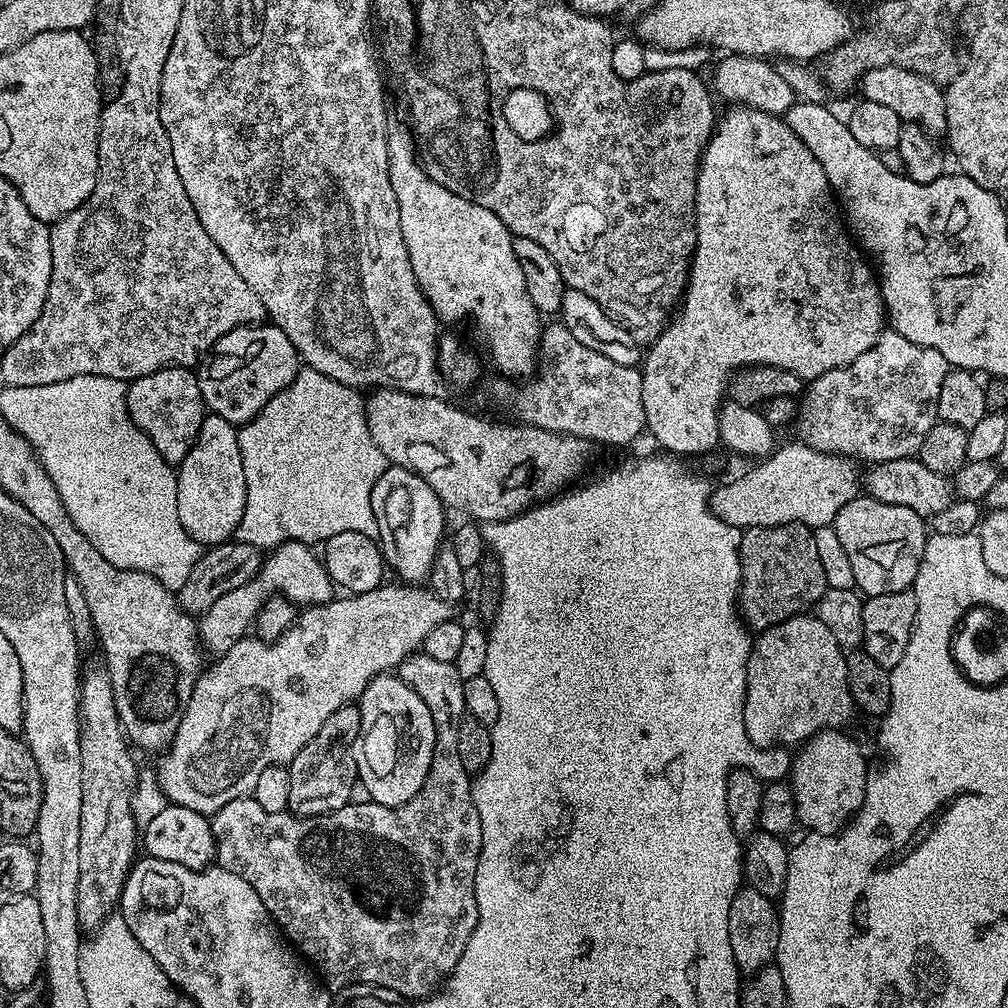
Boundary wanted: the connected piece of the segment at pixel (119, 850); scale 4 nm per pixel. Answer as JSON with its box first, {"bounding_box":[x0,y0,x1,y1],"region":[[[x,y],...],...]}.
{"bounding_box":[78,667,138,934],"region":[[[85,667],[80,681],[82,818],[78,838],[78,922],[88,934],[95,933],[114,906],[119,905],[124,883],[138,856],[138,825],[132,809],[138,763],[120,726],[108,669],[99,667]]]}

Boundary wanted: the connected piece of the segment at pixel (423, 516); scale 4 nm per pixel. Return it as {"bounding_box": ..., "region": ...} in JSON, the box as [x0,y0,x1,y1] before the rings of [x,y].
{"bounding_box":[374,466,446,585],"region":[[[390,466],[374,482],[374,507],[378,543],[387,567],[393,568],[405,585],[423,585],[431,577],[432,563],[442,547],[446,505],[418,474]]]}

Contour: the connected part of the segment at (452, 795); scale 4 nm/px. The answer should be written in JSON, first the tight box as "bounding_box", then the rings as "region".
{"bounding_box":[211,654,482,1002],"region":[[[413,654],[400,663],[398,675],[415,690],[418,698],[422,698],[422,702],[426,702],[426,710],[430,710],[430,718],[434,722],[436,735],[436,745],[428,777],[422,790],[418,790],[418,794],[410,798],[410,802],[397,808],[371,802],[363,804],[349,802],[342,810],[334,810],[325,816],[294,816],[289,811],[266,814],[266,810],[262,810],[262,806],[258,806],[258,802],[251,796],[243,796],[234,798],[234,802],[226,802],[226,806],[222,806],[211,817],[211,822],[212,833],[216,839],[215,863],[219,867],[246,878],[246,882],[254,886],[258,898],[262,898],[262,906],[266,906],[266,910],[276,921],[276,927],[291,941],[295,951],[315,969],[319,979],[325,985],[339,990],[351,984],[373,984],[394,990],[399,996],[416,1002],[421,998],[431,996],[448,979],[454,966],[458,966],[458,958],[462,958],[466,950],[466,942],[470,942],[470,934],[474,934],[476,929],[478,902],[474,894],[474,878],[482,850],[482,822],[478,818],[478,810],[472,801],[473,777],[466,770],[466,766],[462,766],[462,757],[458,755],[458,726],[466,713],[464,711],[464,680],[459,676],[455,664],[438,662],[438,658],[427,654]]]}

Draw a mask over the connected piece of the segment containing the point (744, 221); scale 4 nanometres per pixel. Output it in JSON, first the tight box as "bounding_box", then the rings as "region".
{"bounding_box":[640,106,886,449],"region":[[[736,106],[728,111],[732,112],[726,113],[725,116],[723,113],[719,117],[716,131],[704,147],[704,153],[700,155],[700,168],[696,171],[696,248],[692,251],[692,259],[688,265],[688,283],[684,285],[683,297],[678,307],[671,313],[660,336],[651,341],[649,348],[652,349],[649,352],[647,349],[642,356],[640,377],[642,378],[644,422],[647,431],[649,433],[652,431],[652,440],[661,449],[666,447],[666,442],[663,442],[664,402],[670,400],[668,398],[668,392],[672,392],[670,388],[678,386],[684,374],[692,370],[696,360],[702,360],[702,362],[710,360],[714,364],[732,364],[733,366],[726,366],[726,374],[729,377],[745,366],[763,366],[790,370],[801,382],[811,382],[830,370],[838,370],[854,362],[858,354],[866,354],[866,350],[874,346],[874,342],[880,337],[886,324],[884,300],[880,297],[877,277],[869,261],[862,255],[861,249],[854,243],[853,237],[846,231],[845,221],[838,211],[832,188],[828,185],[826,170],[822,170],[818,158],[814,158],[814,154],[806,150],[806,142],[802,142],[802,138],[798,138],[781,117],[771,116],[770,113],[757,108],[743,106]]]}

